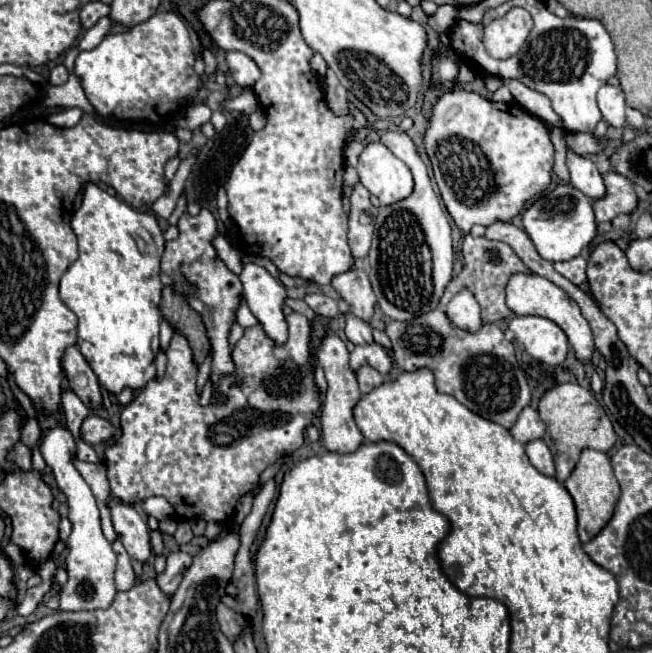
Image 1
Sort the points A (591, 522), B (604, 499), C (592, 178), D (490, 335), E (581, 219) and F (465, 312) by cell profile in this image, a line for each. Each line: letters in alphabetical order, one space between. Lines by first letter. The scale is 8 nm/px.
A B
C
D
E
F

